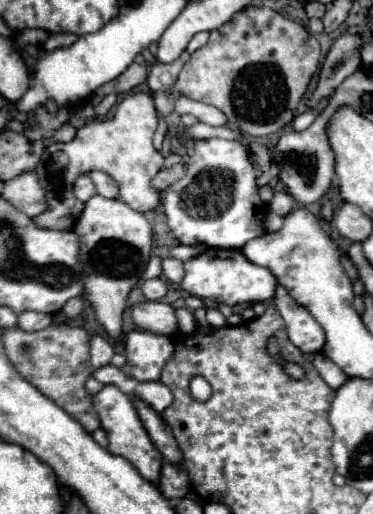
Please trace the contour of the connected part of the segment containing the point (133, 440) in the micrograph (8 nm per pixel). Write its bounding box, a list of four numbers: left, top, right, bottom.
[93,385,163,483]

